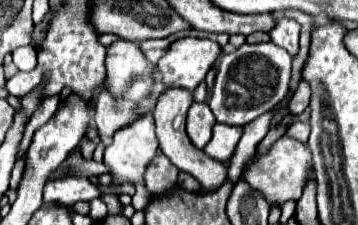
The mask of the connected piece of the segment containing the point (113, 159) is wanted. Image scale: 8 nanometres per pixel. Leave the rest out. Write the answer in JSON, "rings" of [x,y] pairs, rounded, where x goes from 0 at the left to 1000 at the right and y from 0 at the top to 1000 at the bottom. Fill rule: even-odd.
{"rings":[[[416,507],[316,604],[316,631],[293,658],[293,729],[327,791],[327,818],[394,818],[439,658],[433,533]]]}

